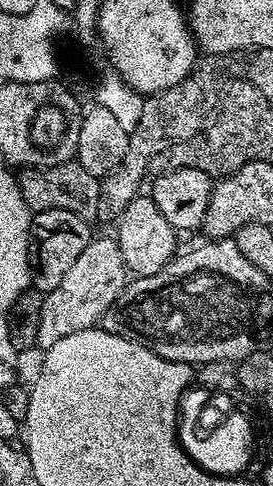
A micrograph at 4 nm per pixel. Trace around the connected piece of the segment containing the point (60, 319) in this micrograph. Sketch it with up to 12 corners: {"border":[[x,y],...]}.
{"border":[[92,237],[42,295],[38,345],[98,327],[128,281],[116,239]]}

